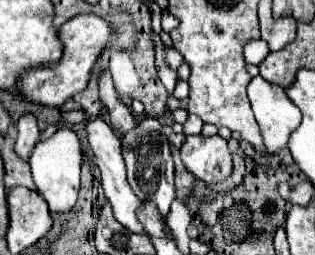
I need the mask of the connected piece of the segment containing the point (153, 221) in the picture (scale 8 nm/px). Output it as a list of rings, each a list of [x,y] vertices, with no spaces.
[[[145,202],[143,204],[143,208],[141,208],[141,212],[139,212],[139,218],[141,218],[141,224],[145,226],[145,230],[147,230],[147,234],[149,236],[155,236],[155,238],[159,238],[159,236],[163,236],[165,232],[165,218],[157,212],[157,208],[155,208],[155,204],[153,202]]]

